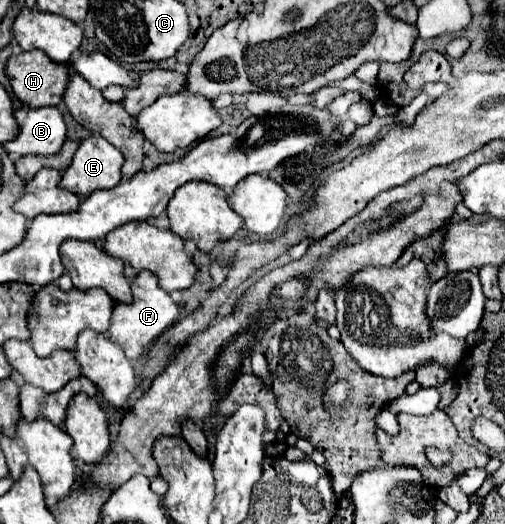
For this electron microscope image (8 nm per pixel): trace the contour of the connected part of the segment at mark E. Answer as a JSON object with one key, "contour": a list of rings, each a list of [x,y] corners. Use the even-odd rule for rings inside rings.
{"contour":[[[85,138],[59,186],[79,198],[87,198],[93,190],[115,188],[121,182],[123,162],[123,154],[105,138]]]}

